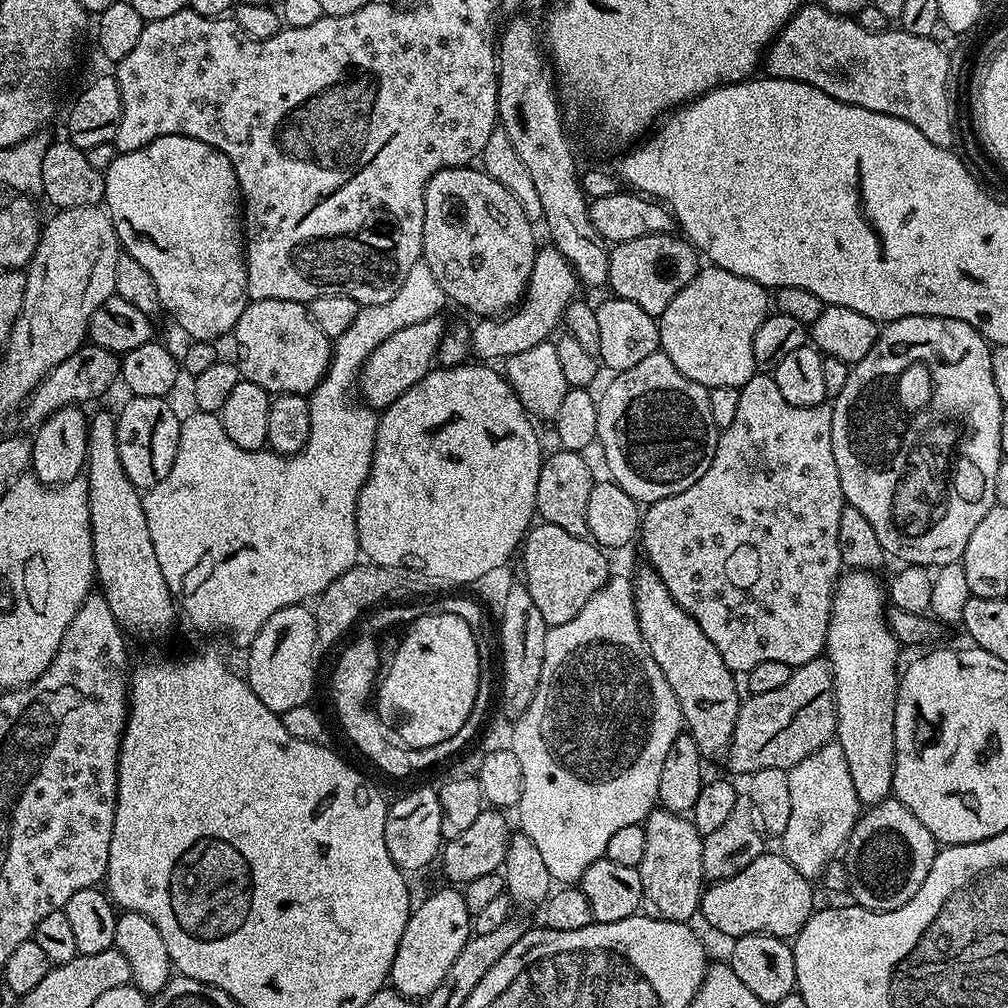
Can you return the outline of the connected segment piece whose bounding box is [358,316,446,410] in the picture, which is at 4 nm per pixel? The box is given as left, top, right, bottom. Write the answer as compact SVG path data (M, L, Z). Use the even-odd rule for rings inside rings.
M432 316L426 322L406 326L406 330L397 330L382 343L375 345L365 355L358 373L358 396L368 408L383 410L389 408L410 386L414 386L425 374L433 371L436 352L440 341L446 335L443 319Z

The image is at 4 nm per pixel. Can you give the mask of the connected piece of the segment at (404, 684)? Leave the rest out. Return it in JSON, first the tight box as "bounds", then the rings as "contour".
{"bounds":[378,610,482,748],"contour":[[[447,610],[420,616],[408,628],[408,633],[400,640],[388,673],[383,673],[378,684],[378,711],[381,720],[398,737],[401,745],[409,748],[433,748],[447,744],[455,736],[461,735],[466,718],[472,716],[476,706],[476,696],[482,691],[480,684],[480,648],[474,634],[458,614]]]}

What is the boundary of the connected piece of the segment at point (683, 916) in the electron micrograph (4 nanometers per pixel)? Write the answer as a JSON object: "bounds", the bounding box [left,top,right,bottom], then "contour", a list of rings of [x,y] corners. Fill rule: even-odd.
{"bounds":[639,806,706,924],"contour":[[[659,806],[653,808],[642,827],[646,834],[646,851],[642,853],[639,867],[643,915],[679,924],[691,921],[691,916],[699,913],[700,897],[706,887],[702,864],[704,837],[687,815],[669,812],[667,808]]]}

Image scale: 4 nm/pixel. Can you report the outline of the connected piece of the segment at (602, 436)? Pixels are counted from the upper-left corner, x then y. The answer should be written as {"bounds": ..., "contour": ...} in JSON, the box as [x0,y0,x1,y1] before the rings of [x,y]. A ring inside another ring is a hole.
{"bounds":[596,350,718,506],"contour":[[[663,350],[650,354],[650,358],[642,358],[638,366],[630,366],[630,370],[617,372],[611,378],[613,380],[605,386],[604,393],[599,393],[596,401],[596,439],[599,447],[604,447],[607,475],[619,488],[626,490],[630,498],[644,506],[682,494],[682,490],[694,486],[694,482],[710,470],[718,439],[714,414],[710,414],[709,389],[682,375]]]}

